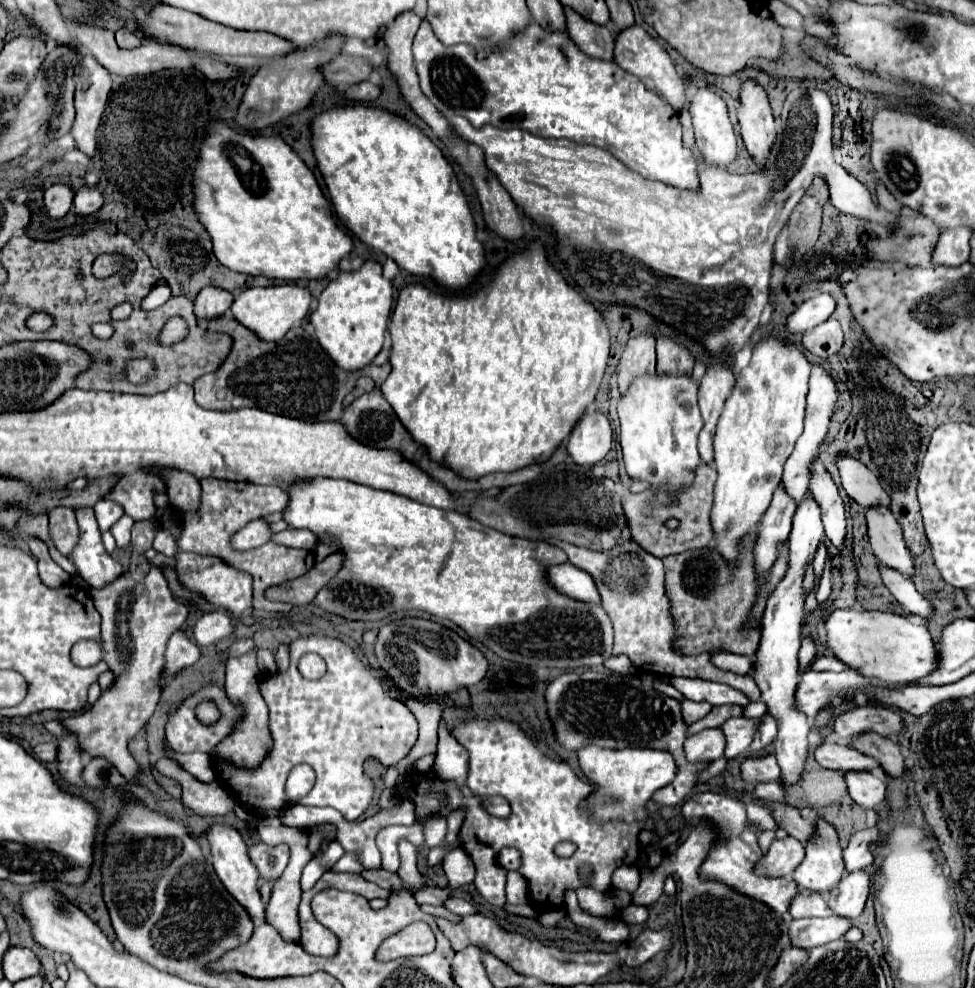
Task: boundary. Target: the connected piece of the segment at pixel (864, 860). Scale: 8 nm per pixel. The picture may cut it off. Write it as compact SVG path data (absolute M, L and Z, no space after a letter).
M878 826L864 828L862 832L856 832L844 850L846 872L868 868L874 862L874 854L870 850L870 844L878 844L878 842L880 842L880 828Z

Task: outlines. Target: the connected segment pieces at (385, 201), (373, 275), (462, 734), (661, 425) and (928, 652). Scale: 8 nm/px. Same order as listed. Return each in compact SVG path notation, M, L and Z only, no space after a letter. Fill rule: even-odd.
M340 106L310 122L312 150L330 192L340 224L372 248L382 250L414 276L432 276L438 284L460 290L484 268L484 248L474 236L468 202L442 150L408 120L374 106Z
M366 260L360 270L338 272L338 276L328 282L318 298L316 310L310 314L310 322L316 328L320 346L342 370L360 370L382 350L390 310L392 282L384 278L378 262Z
M492 718L492 720L470 720L470 722L462 722L454 728L452 736L468 750L468 778L466 778L466 784L468 788L474 792L474 798L466 798L462 792L460 792L460 786L450 782L450 780L442 780L442 778L432 778L430 774L416 774L416 778L412 778L414 774L406 776L398 786L396 786L396 794L406 798L408 802L414 804L414 810L416 810L416 822L412 826L402 826L402 828L384 828L378 832L376 836L376 844L382 852L382 868L384 870L390 870L390 872L396 872L400 868L400 854L398 854L398 842L400 840L408 840L412 842L416 848L424 846L424 824L430 820L430 818L446 818L450 812L454 810L462 810L466 816L464 816L464 822L462 822L462 828L460 828L460 846L474 858L476 862L476 868L482 870L482 876L476 876L474 878L474 886L476 890L480 892L480 896L492 904L492 906L504 906L506 904L506 894L504 894L504 886L506 886L506 870L498 864L498 854L502 848L508 848L508 846L516 846L522 854L522 864L518 868L518 872L526 878L528 882L528 898L530 902L538 908L538 910L546 910L546 908L558 908L564 904L564 896L568 890L576 890L582 882L580 882L580 876L578 876L578 866L582 862L588 862L592 868L594 868L594 876L592 876L592 886L600 892L608 892L612 890L612 872L616 868L620 868L623 865L635 865L640 856L640 845L638 836L640 830L654 830L656 828L656 822L652 818L648 818L646 822L640 822L638 824L628 824L628 822L606 822L606 824L600 824L600 822L594 822L590 818L590 812L588 810L582 810L580 804L588 800L588 796L594 792L592 784L584 782L578 778L578 774L570 768L570 764L566 764L559 758L548 758L546 754L542 754L536 744L510 720L502 720L502 718ZM478 796L504 796L510 806L512 806L512 814L508 818L494 818L494 816L488 816L480 802L476 800ZM560 840L570 840L578 846L576 854L570 856L570 858L558 858L554 854L554 844L560 842Z
M644 374L638 376L630 390L624 392L618 400L618 418L620 418L620 444L624 454L624 464L628 474L634 480L648 480L654 488L654 500L660 504L668 504L672 500L674 492L692 484L694 468L700 464L698 456L698 434L702 430L702 416L698 408L698 388L700 382L696 382L690 374Z
M848 608L832 612L824 626L828 630L828 646L836 656L868 680L880 684L910 684L926 678L938 668L940 650L936 648L928 628L912 624L904 616Z

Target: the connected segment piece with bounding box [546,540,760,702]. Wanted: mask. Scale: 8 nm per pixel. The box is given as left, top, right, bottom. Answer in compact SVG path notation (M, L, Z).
M546 540L546 542L562 548L568 554L568 560L572 566L580 566L584 572L588 572L596 580L602 606L614 626L614 654L616 656L626 654L630 662L642 672L650 672L658 676L688 676L688 678L698 676L698 678L706 678L714 682L724 682L744 692L744 696L750 696L752 702L760 698L760 688L756 688L756 682L750 676L738 676L734 672L716 668L712 664L714 652L686 656L674 650L676 626L670 614L670 600L664 590L662 560L652 556L650 552L644 552L644 548L636 544L636 540L630 540L628 544L616 546L608 552L580 548L562 540Z

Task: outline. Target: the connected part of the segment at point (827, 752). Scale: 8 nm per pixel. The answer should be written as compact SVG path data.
M824 742L814 752L816 762L824 768L838 770L838 772L850 772L850 770L868 770L868 772L880 772L882 766L878 760L858 752L852 746L836 744L836 742Z

